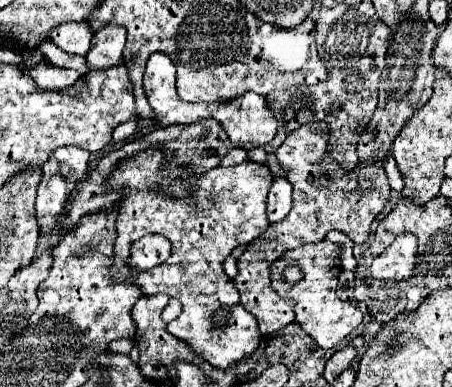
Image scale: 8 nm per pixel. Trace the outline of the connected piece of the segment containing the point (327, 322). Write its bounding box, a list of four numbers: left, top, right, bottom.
[272,239,363,349]

